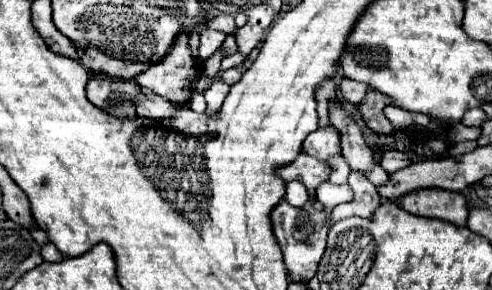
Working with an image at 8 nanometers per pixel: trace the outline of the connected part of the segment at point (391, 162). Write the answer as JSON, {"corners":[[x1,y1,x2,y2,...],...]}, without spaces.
{"corners":[[389,149,389,151,385,151,383,157,381,157,381,167,383,167,387,173,393,173,393,171,397,171,397,169,409,165,409,163,411,163,411,157,409,157,407,153,399,151,399,149]]}

